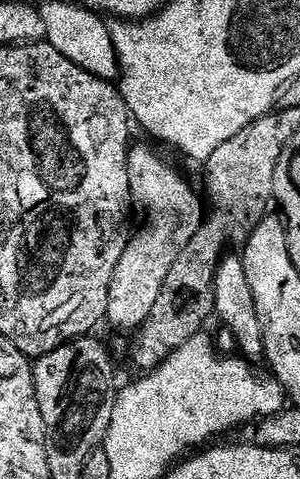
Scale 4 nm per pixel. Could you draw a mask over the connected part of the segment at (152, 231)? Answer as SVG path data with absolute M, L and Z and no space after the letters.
M148 146L131 147L128 180L135 224L112 276L106 318L114 327L134 332L151 315L169 269L202 225L204 208L189 184Z

